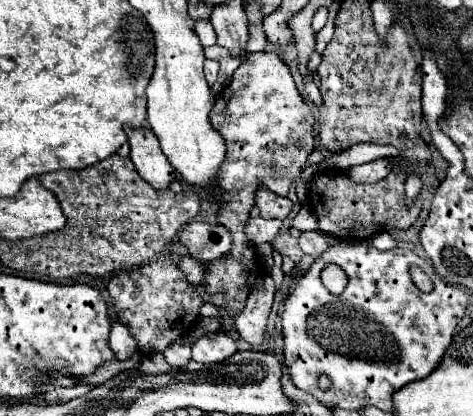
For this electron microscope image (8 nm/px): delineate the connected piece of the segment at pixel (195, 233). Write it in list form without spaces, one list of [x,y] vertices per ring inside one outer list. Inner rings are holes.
[[[191,222],[181,230],[179,240],[189,248],[193,260],[211,262],[229,252],[231,236],[221,224]]]

